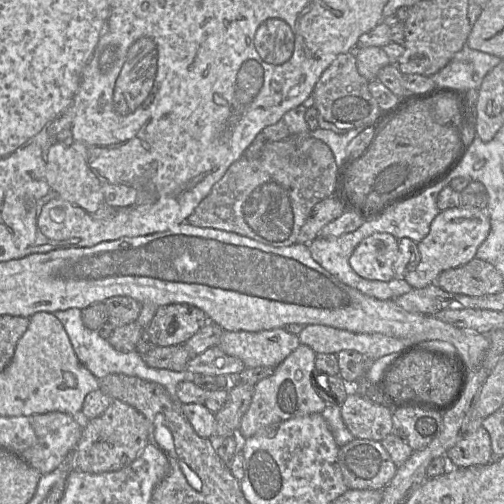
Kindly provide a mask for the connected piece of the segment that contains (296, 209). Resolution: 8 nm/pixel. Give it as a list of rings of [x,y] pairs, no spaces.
[[[309,134],[302,138],[286,138],[267,143],[258,158],[248,159],[243,155],[232,163],[186,222],[196,227],[233,232],[273,247],[293,245],[297,242],[300,230],[312,208],[319,201],[332,196],[337,169],[329,146]]]

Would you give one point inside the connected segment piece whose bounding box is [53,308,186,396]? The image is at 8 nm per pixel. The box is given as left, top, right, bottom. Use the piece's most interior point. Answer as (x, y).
(96, 353)

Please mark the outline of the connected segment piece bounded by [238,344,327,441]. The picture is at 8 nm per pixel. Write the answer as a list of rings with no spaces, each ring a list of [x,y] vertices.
[[[300,344],[284,361],[275,368],[275,372],[254,386],[254,394],[247,412],[243,415],[238,430],[238,437],[242,441],[255,435],[259,430],[275,426],[283,421],[321,413],[326,402],[314,388],[316,353],[307,345]]]

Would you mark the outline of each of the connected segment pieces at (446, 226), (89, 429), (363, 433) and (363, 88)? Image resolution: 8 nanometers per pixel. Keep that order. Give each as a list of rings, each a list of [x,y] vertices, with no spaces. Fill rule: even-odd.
[[[458,206],[440,211],[433,219],[428,235],[417,243],[421,256],[419,264],[404,280],[413,289],[424,288],[432,284],[442,272],[467,264],[476,257],[490,228],[490,219],[485,209]]]
[[[112,399],[103,414],[83,421],[82,435],[74,449],[74,468],[94,474],[117,471],[133,462],[147,444],[144,416],[127,403]]]
[[[351,392],[341,405],[344,424],[354,438],[380,441],[392,432],[392,409]]]
[[[354,53],[339,54],[323,71],[312,93],[312,105],[318,110],[319,127],[338,134],[356,128],[373,129],[388,111],[380,109],[369,92],[368,83],[369,81],[358,72]]]

